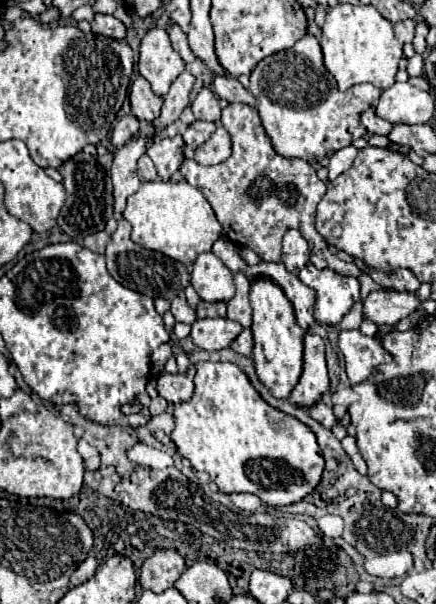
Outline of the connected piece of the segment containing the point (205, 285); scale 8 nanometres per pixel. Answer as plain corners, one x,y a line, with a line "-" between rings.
213,252
199,254
193,264
191,284
205,302
229,302
235,296
233,272

